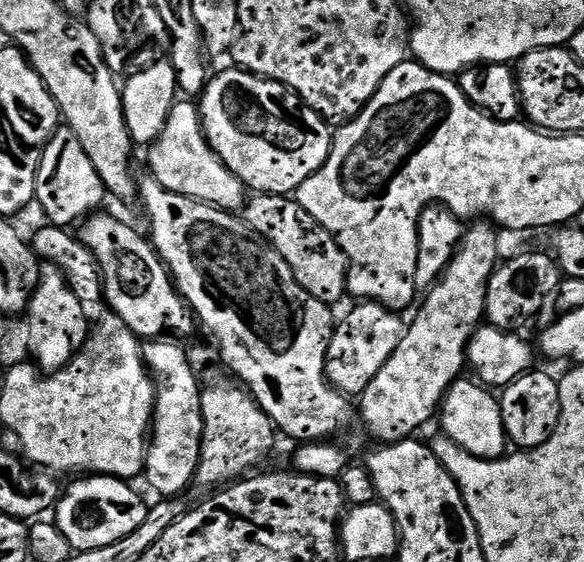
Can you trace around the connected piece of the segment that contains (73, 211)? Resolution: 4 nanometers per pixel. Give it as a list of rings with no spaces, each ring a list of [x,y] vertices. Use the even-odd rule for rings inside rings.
[[[60,128],[50,138],[44,148],[40,168],[36,176],[36,192],[34,193],[37,205],[46,209],[51,223],[63,228],[73,227],[90,217],[99,209],[102,201],[108,198],[106,186],[100,180],[96,168],[92,168],[92,160],[84,152],[84,144],[68,128]]]

